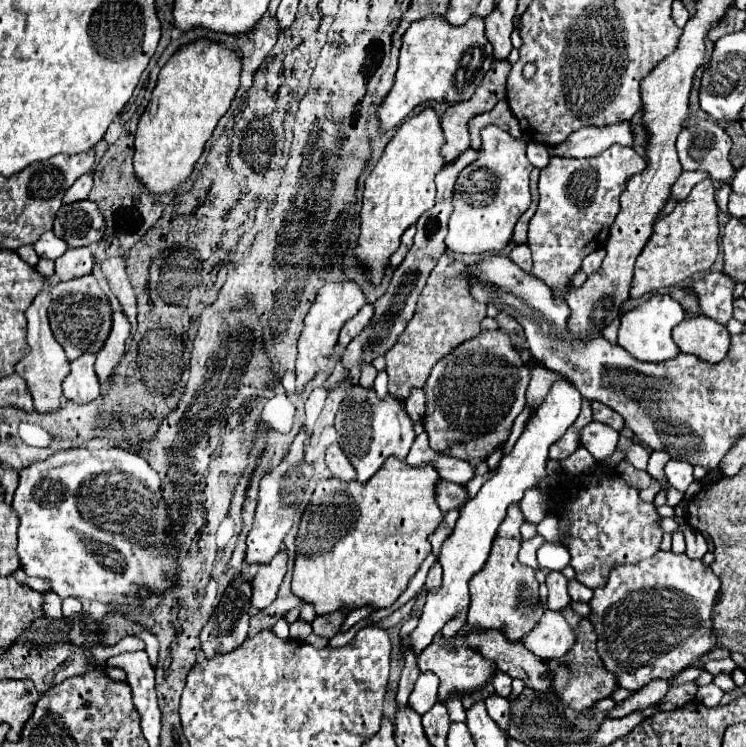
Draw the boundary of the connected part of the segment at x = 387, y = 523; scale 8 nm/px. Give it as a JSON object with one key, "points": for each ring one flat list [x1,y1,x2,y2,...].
{"points":[[390,457,382,469,364,485,340,479,324,479,316,483,316,489,306,505,296,535,296,561,292,575,292,593,314,605,318,617,334,611,354,611,364,605,372,609,390,607,406,589,410,577,418,571,420,563,430,555,428,537,440,525,444,513,434,499,434,487,438,473,424,465,422,469,410,467,396,457]]}

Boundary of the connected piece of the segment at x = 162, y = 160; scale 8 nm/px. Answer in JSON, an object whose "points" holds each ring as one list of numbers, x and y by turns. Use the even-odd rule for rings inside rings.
{"points":[[208,39,180,47,162,67,136,131,134,171,150,193,170,193,190,177,204,143,212,137,218,119,228,111,238,91,240,71,242,55]]}

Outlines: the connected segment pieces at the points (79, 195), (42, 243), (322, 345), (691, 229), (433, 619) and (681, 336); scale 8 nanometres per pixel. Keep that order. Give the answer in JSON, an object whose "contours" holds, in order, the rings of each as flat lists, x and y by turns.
{"contours":[[[82,175,66,193,64,193,64,203,76,203,82,199,88,199,88,193,92,189,92,175]],[[52,231,44,233,44,235,34,243,34,251,36,251,38,257,42,257,42,259,56,259,56,257,60,257,66,249,68,249,68,245,66,245,60,237,56,237]],[[326,283,318,295,316,301,312,303,306,319,304,319,304,329,298,339,298,359,296,359,296,389,294,393,302,393,306,383,314,379,318,373,318,357,330,357,334,351,334,345,338,343,338,331,342,325,354,317,354,313,360,311,364,305,364,295,358,289,356,283]],[[712,181,698,183,690,195,674,205,674,209,660,217,654,233,636,261,630,297,638,299,662,287,672,287,698,271,708,271,718,255,718,207,714,203]],[[558,377,552,383,552,387,550,387,546,399,542,401,542,405,536,409,536,413,528,421,528,425,526,425,524,433,520,435,520,439,516,441,514,449,500,459,500,465,498,465,494,477,490,477,482,485,478,495,460,509,460,519,458,519,452,535,444,541,440,557,438,557,440,565,444,569,442,585,440,585,440,589,428,591,428,599,426,599,424,611,420,615,418,627,408,637,404,637,400,641,402,659,404,659,404,651,408,647,418,657,432,643,434,635,440,633,442,627,456,613,460,613,462,609,466,609,470,605,468,581,474,573,478,573,484,567,484,563,488,559,488,553,490,553,490,547,492,547,492,541,494,541,494,535,496,535,496,529,506,517,506,509,512,503,518,503,528,489,534,489,542,479,548,477,546,475,548,449,576,421,576,417,580,413,580,403,582,403,580,391,576,391,576,387,572,387,568,381,564,381,564,377]],[[692,317,672,329,672,339,682,353,696,355,706,363,720,363,728,353,730,335,724,325,708,317]]]}

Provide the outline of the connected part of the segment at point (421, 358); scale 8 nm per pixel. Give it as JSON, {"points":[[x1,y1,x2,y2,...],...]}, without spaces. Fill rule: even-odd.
{"points":[[442,255,438,259,424,291,418,297,414,317,400,335,400,341,384,355,388,389,392,397,408,399,412,389,422,389,434,363,438,363,460,343,474,339,480,333,480,321,486,317,486,305,474,301,474,297,470,295,472,279,476,279,476,273,470,271,468,263,452,255]]}

